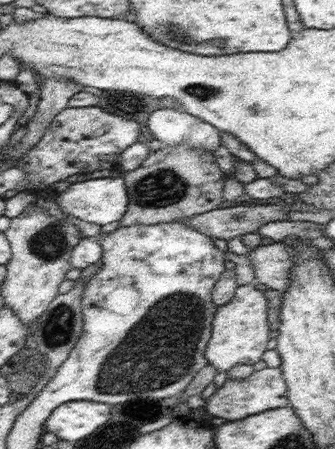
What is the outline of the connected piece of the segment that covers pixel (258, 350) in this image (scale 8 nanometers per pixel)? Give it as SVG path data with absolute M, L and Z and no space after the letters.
M255 283L240 285L235 296L215 314L211 339L206 349L206 360L216 371L228 371L238 365L256 364L267 351L271 330L268 324L268 300L264 292L254 288Z

